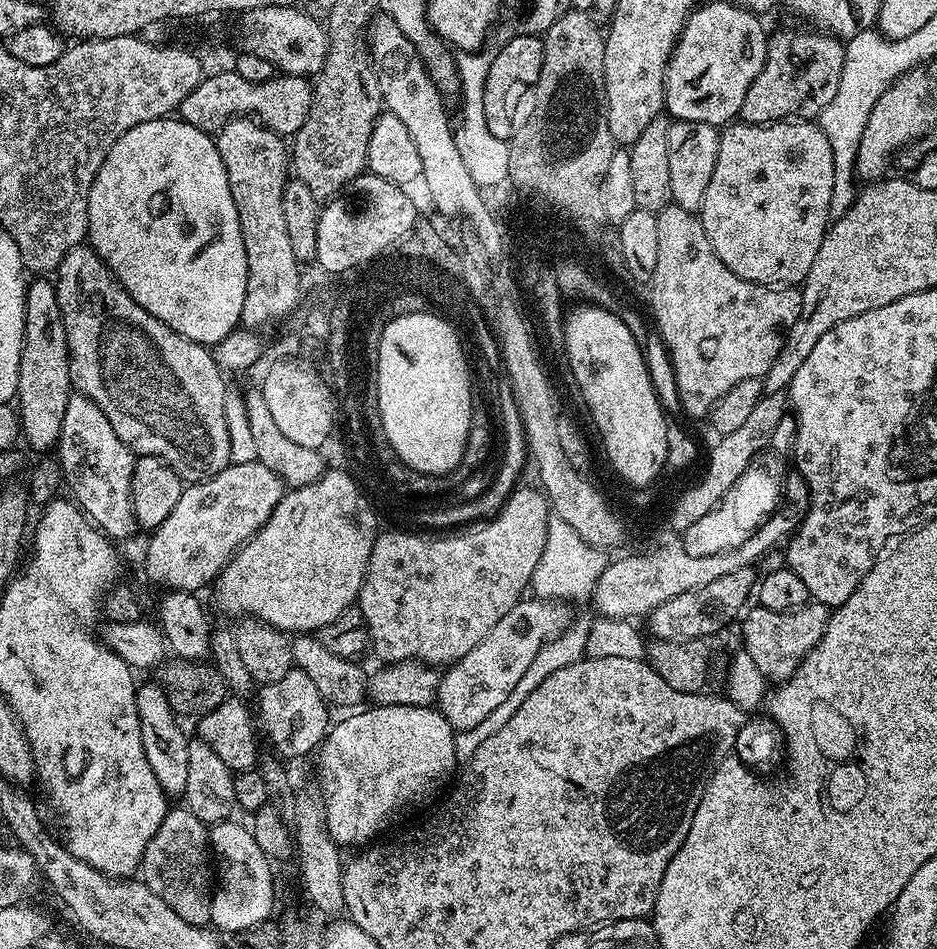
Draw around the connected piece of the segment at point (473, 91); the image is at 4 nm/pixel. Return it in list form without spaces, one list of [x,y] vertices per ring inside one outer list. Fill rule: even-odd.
[[[488,50],[460,52],[456,56],[456,69],[460,79],[460,126],[455,129],[458,154],[462,154],[462,162],[466,162],[466,170],[470,170],[470,178],[481,190],[496,188],[499,184],[509,183],[510,150],[507,140],[494,138],[486,127],[486,114],[482,114],[482,90],[486,90],[486,74],[490,74],[490,62],[493,53]]]

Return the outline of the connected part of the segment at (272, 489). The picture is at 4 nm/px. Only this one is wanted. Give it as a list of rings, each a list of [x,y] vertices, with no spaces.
[[[259,460],[242,462],[241,464],[229,463],[216,476],[207,480],[192,482],[181,491],[178,506],[170,510],[166,522],[158,526],[151,533],[152,541],[148,544],[148,557],[144,564],[148,567],[148,576],[156,584],[161,584],[161,589],[174,592],[187,592],[196,594],[199,588],[204,588],[213,583],[220,571],[232,560],[232,555],[253,536],[261,526],[274,514],[274,506],[284,496],[286,485],[270,466],[262,466]]]

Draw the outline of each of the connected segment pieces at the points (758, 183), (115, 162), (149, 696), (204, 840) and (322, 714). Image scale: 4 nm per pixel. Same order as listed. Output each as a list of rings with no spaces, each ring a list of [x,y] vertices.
[[[732,122],[720,132],[718,163],[714,165],[714,175],[710,186],[706,186],[706,198],[702,198],[698,215],[718,258],[722,258],[738,278],[769,286],[796,286],[807,278],[830,225],[828,211],[833,190],[834,154],[819,123]]]
[[[165,118],[163,120],[151,120],[142,122],[114,146],[110,146],[110,154],[102,162],[94,182],[90,186],[90,198],[88,199],[88,235],[87,243],[106,262],[106,266],[118,278],[118,282],[158,322],[170,326],[178,334],[185,336],[187,340],[193,340],[196,344],[214,346],[226,338],[226,334],[235,332],[240,324],[242,314],[242,302],[246,302],[246,274],[248,273],[248,263],[246,262],[246,246],[242,242],[242,230],[238,222],[238,206],[234,202],[234,194],[230,194],[230,182],[226,178],[226,166],[222,166],[222,154],[218,154],[218,146],[215,139],[209,133],[203,132],[200,128],[190,126],[179,118]]]
[[[141,683],[136,690],[136,705],[142,730],[142,746],[146,750],[146,762],[150,762],[150,770],[154,770],[154,778],[158,778],[158,782],[164,788],[165,796],[183,797],[188,776],[189,737],[184,736],[183,730],[180,729],[181,721],[173,712],[168,695],[159,683]]]
[[[187,806],[179,807],[173,807],[165,814],[162,826],[158,826],[158,834],[154,834],[154,838],[150,838],[150,846],[146,846],[142,883],[154,890],[154,894],[158,894],[158,898],[178,914],[178,918],[186,918],[186,922],[202,928],[212,923],[214,872],[210,867],[210,828]]]
[[[293,666],[286,678],[278,678],[278,682],[265,684],[260,691],[260,712],[264,715],[264,728],[270,739],[276,743],[275,755],[304,756],[307,752],[315,753],[323,739],[330,731],[328,720],[329,705],[318,694],[318,686],[302,674],[302,670]]]

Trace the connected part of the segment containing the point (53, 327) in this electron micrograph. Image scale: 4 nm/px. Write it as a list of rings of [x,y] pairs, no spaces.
[[[36,278],[31,281],[26,290],[26,314],[24,315],[24,345],[18,370],[18,415],[23,443],[28,443],[36,452],[48,454],[60,442],[62,417],[66,415],[66,402],[74,395],[72,379],[70,378],[70,362],[68,361],[68,335],[62,322],[62,310],[58,306],[58,294],[55,283],[48,278]]]

